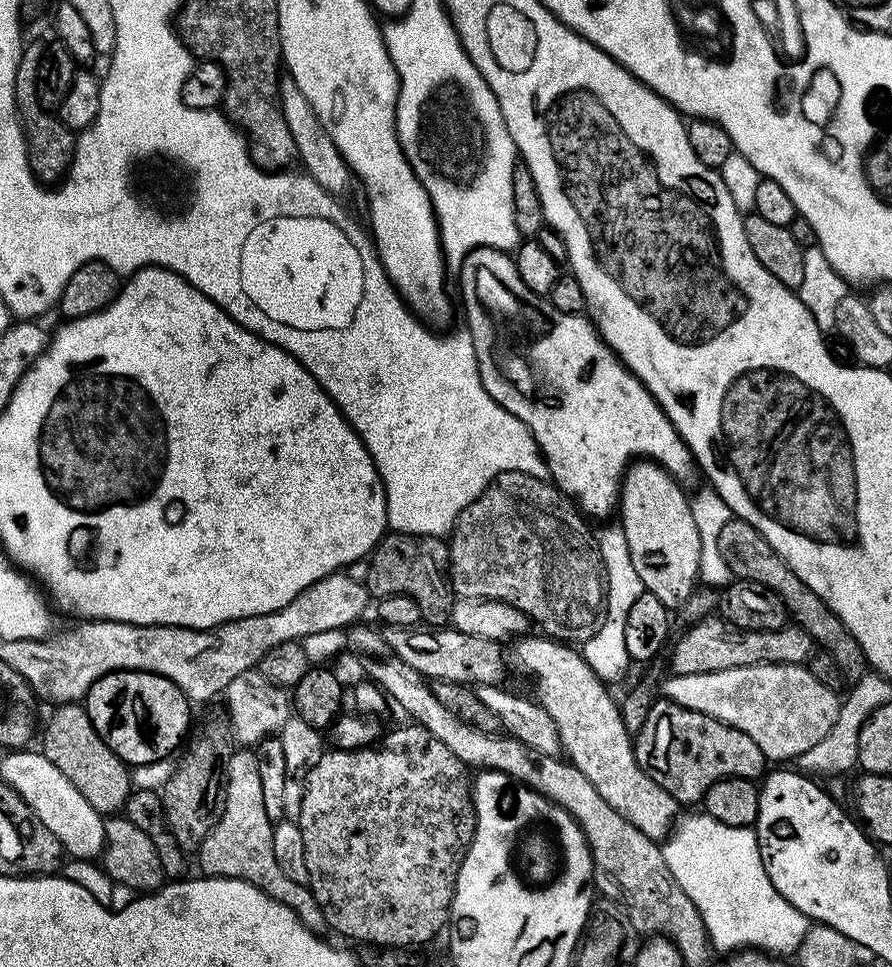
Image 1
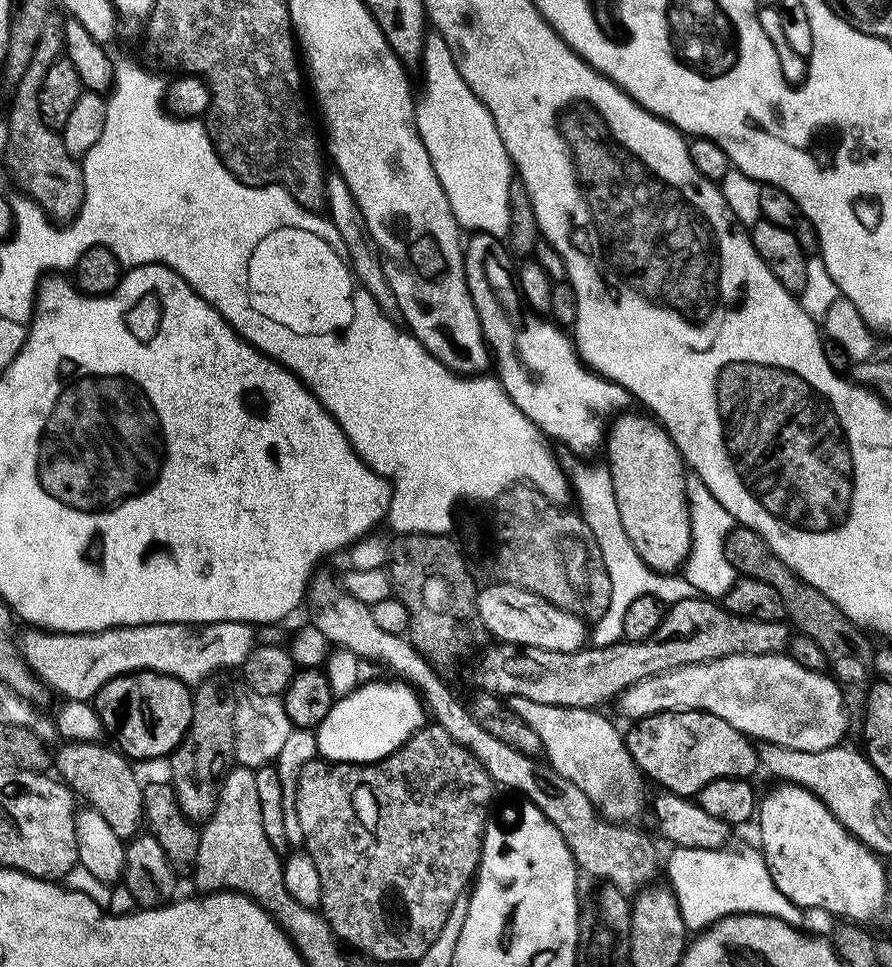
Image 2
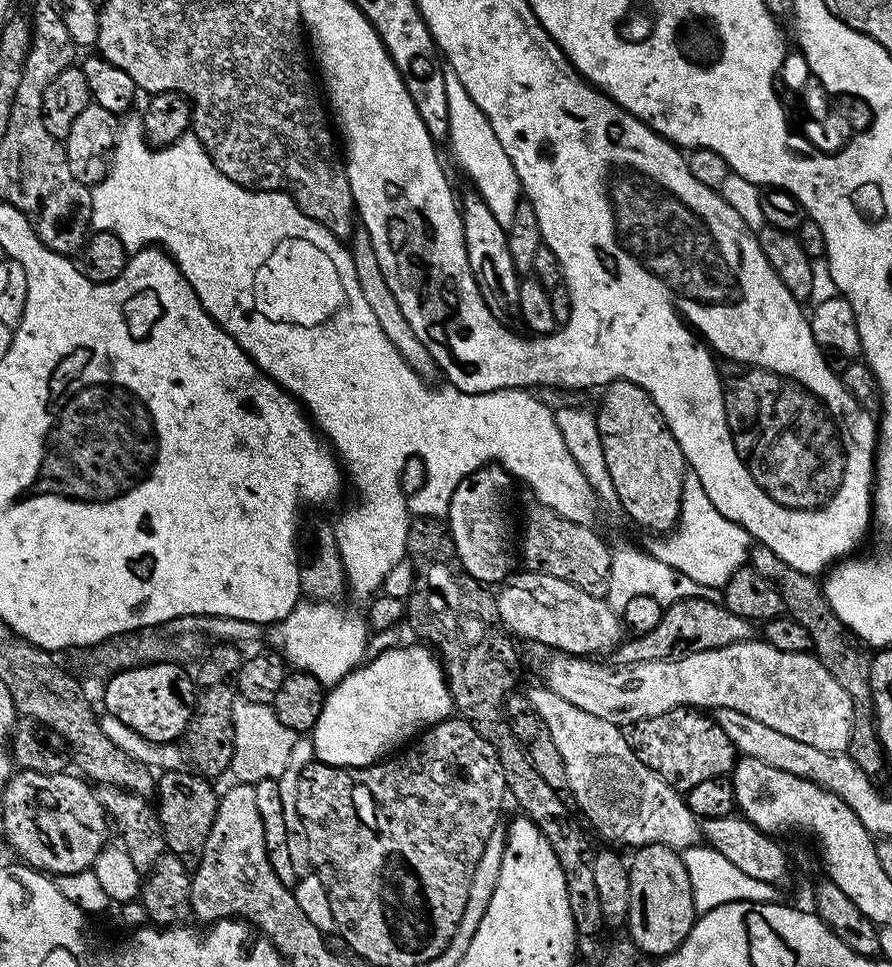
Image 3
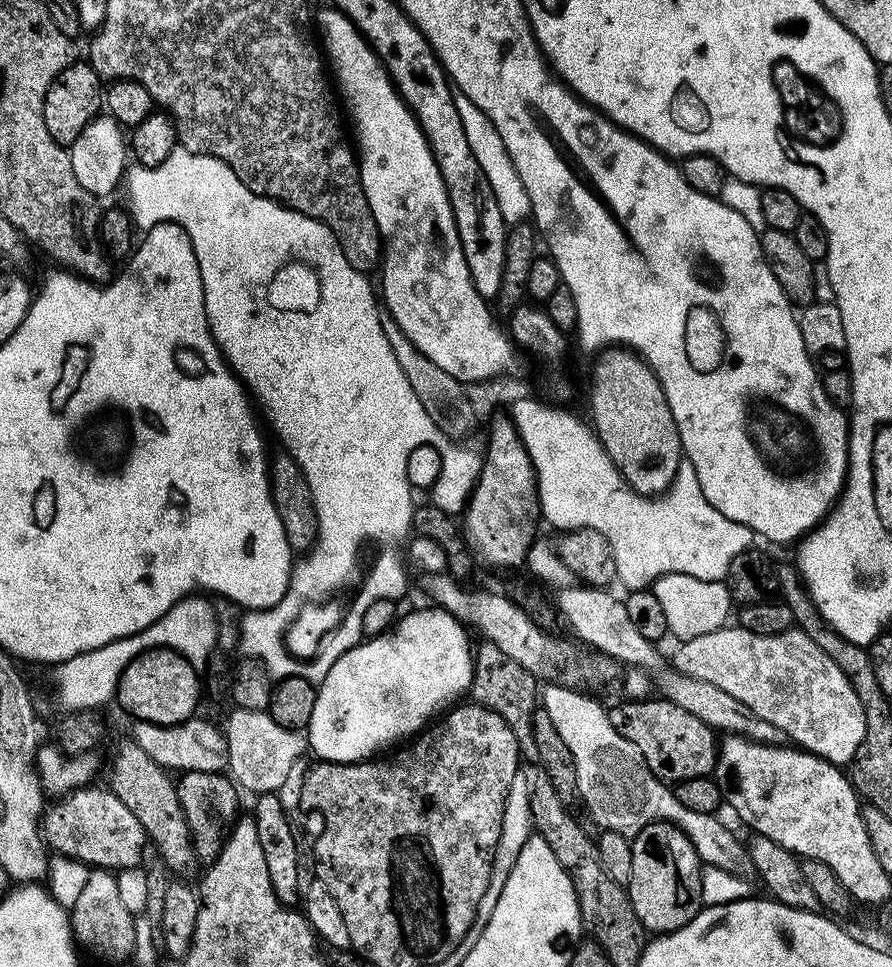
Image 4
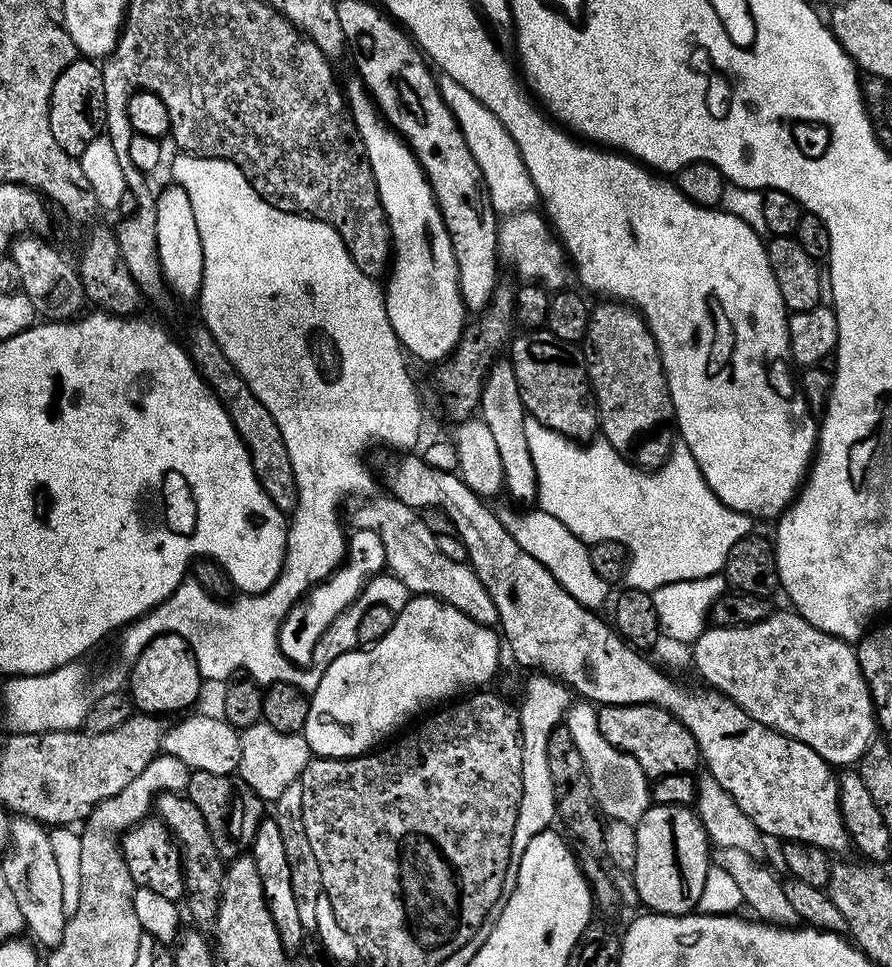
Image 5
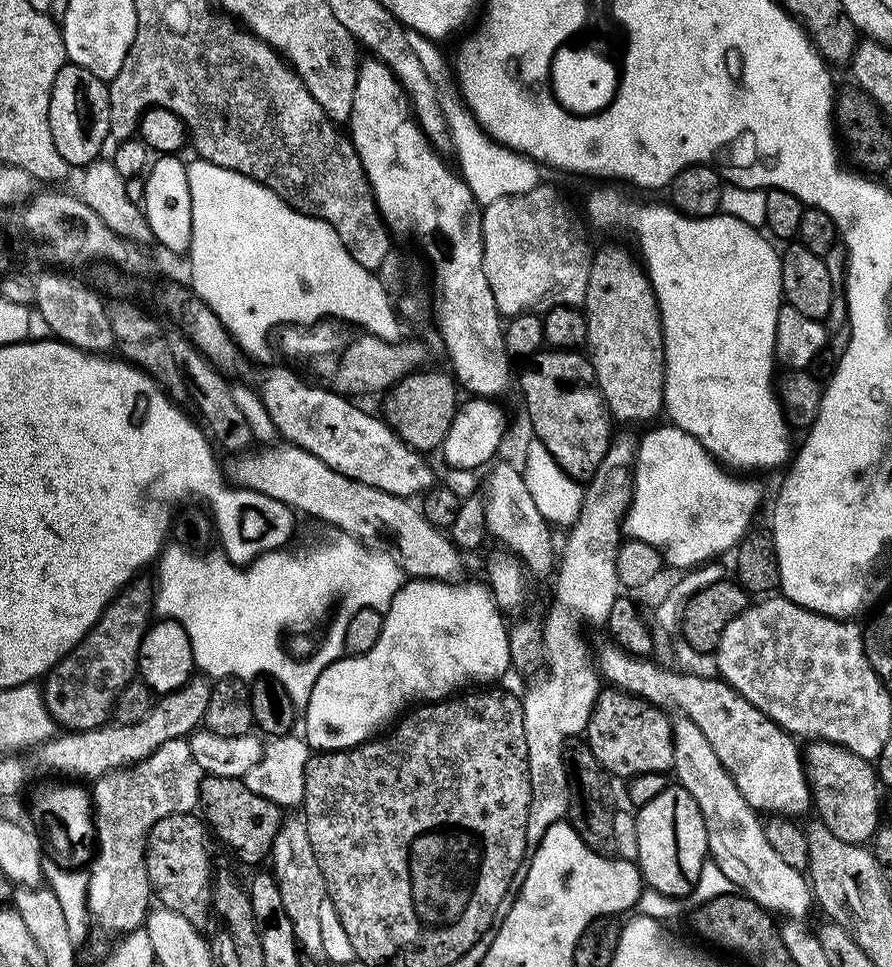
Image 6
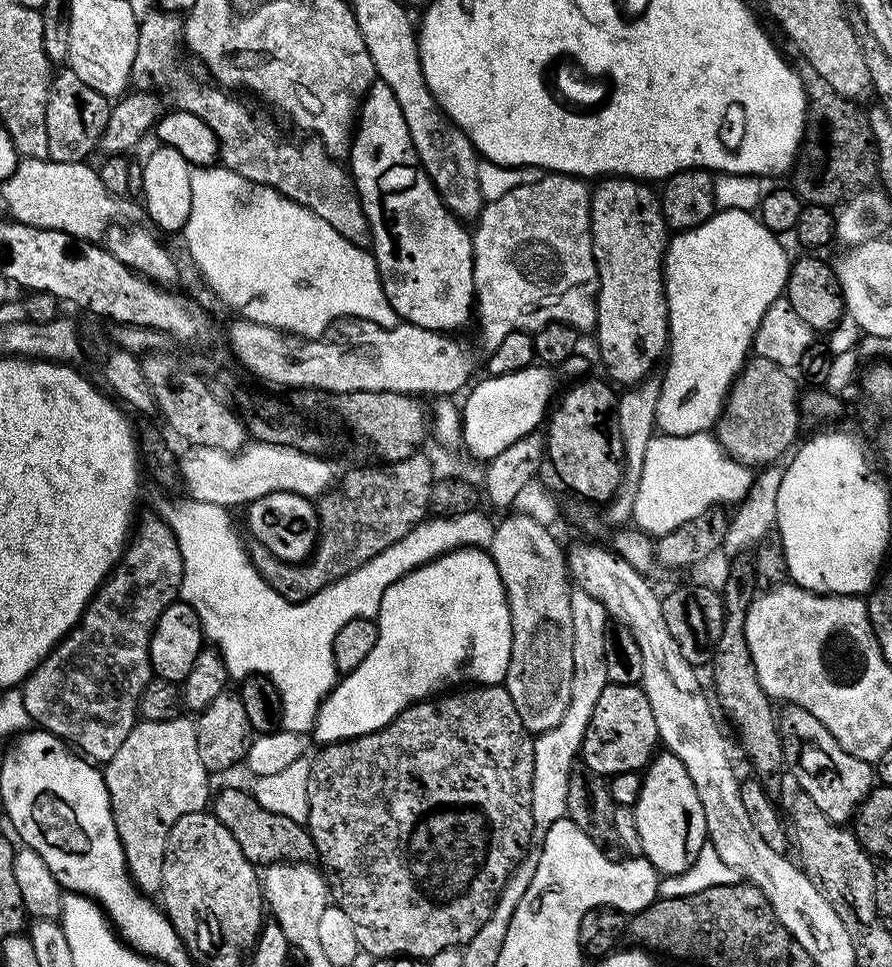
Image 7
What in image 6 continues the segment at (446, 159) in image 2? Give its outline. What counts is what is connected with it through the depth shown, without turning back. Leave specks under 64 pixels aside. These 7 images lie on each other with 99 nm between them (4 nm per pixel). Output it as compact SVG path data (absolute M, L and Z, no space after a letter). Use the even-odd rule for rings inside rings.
M409 31L408 37L410 46L414 46L422 66L431 70L432 81L435 82L436 90L440 93L440 105L448 123L448 132L452 136L451 151L456 151L456 158L460 162L458 170L464 177L466 186L470 186L476 201L482 206L487 206L498 202L498 198L506 198L513 192L529 192L532 187L541 183L541 165L528 159L527 156L520 155L519 152L511 152L497 140L490 139L480 127L480 123L472 117L472 111L464 103L459 91L446 92L448 80L450 84L449 73L447 76L442 69L434 67L437 45L420 32Z

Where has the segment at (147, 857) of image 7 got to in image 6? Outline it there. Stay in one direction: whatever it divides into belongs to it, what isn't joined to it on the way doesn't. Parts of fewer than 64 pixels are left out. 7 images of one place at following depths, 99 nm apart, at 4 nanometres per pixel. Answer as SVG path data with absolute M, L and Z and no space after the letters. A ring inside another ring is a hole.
M182 739L158 746L142 762L107 772L91 785L96 835L94 855L86 873L88 911L96 928L127 934L145 927L154 900L146 868L148 836L162 818L192 812L199 805L201 779L202 771L194 760L189 741Z

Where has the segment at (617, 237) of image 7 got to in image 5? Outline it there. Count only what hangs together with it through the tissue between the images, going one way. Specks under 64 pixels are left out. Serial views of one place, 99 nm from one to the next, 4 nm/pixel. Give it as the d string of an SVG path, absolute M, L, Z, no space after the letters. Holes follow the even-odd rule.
M627 302L600 303L604 304L592 308L588 333L582 341L584 361L588 363L588 380L592 383L592 395L596 398L596 410L600 413L599 431L603 439L608 440L610 446L614 446L614 450L618 450L625 460L638 468L655 470L667 462L678 432L676 411L670 398L660 351L648 329L647 320L633 305Z

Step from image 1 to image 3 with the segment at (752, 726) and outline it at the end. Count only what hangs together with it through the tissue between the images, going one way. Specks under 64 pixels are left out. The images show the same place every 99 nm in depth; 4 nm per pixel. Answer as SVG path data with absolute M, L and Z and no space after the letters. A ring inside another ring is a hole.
M753 638L712 650L687 652L685 656L677 656L671 660L619 666L611 663L599 664L598 661L596 658L570 656L566 652L553 651L544 660L543 687L558 694L558 698L566 698L566 702L574 702L578 710L586 710L586 714L594 714L594 718L602 718L617 726L654 718L658 714L666 714L666 710L671 708L729 708L740 710L742 714L750 714L750 718L758 718L758 722L765 726L770 726L789 738L798 738L798 742L806 742L817 750L844 752L850 742L850 694L846 694L846 690L842 690L842 686L834 682L834 674L830 674L830 670L826 670L826 666L822 666L822 662L812 652L774 650L774 646L764 643L763 639Z

